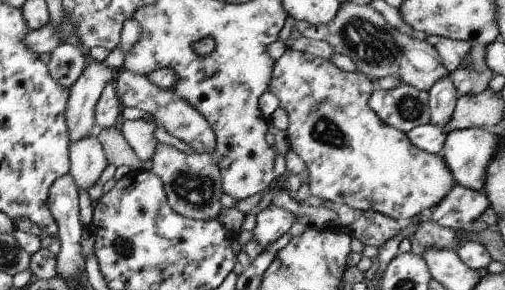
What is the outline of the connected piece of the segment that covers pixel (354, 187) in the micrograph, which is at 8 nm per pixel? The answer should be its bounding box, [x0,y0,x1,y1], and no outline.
[269,49,456,224]

